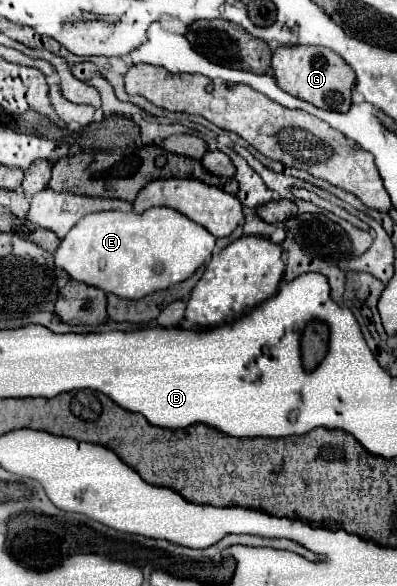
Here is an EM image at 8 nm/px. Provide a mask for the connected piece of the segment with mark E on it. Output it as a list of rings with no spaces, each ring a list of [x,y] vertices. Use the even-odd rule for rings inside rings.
[[[165,206],[141,214],[107,210],[87,214],[71,228],[55,252],[55,264],[67,270],[73,280],[137,300],[189,278],[211,256],[213,248],[213,234],[177,210]]]

